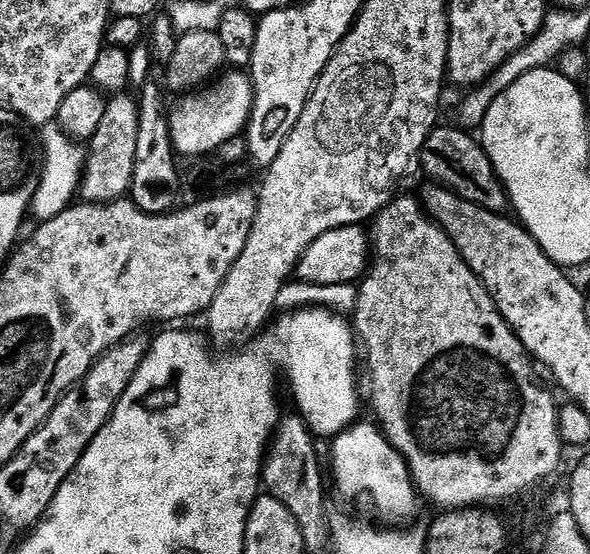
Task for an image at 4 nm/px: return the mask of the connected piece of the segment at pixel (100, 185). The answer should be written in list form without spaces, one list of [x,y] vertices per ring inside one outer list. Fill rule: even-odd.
[[[127,97],[109,100],[104,121],[96,137],[88,144],[88,160],[82,177],[80,195],[87,204],[116,203],[125,200],[134,186],[136,169],[136,137],[139,104]]]

